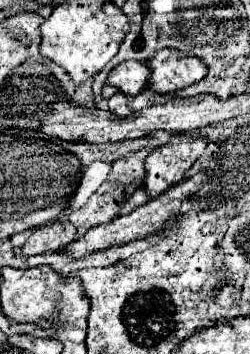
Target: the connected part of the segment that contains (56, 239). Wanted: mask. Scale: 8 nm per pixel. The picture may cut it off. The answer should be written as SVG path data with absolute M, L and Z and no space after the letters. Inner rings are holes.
M51 222L49 226L39 226L23 244L23 254L35 256L45 252L57 252L75 240L75 226L69 222Z

